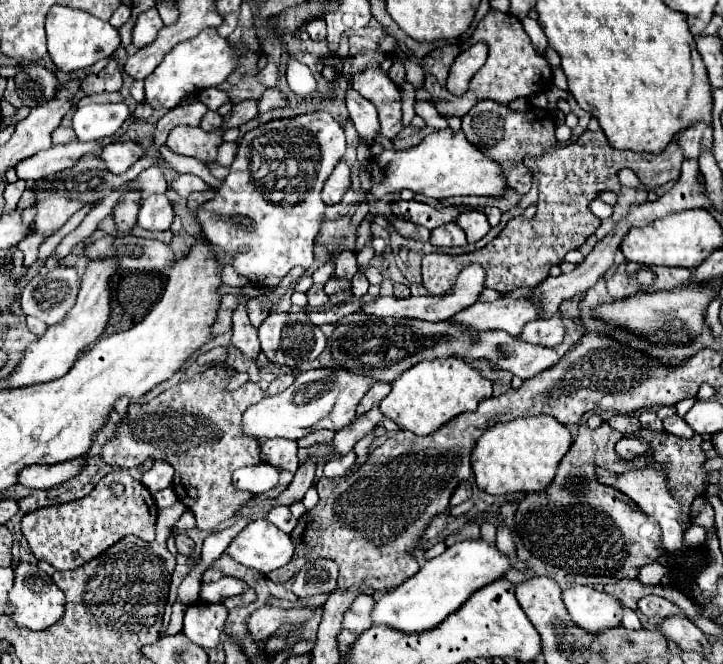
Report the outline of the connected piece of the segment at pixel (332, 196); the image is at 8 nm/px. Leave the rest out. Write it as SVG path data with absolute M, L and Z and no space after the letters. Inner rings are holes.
M339 161L323 185L323 201L327 205L339 203L349 187L351 187L351 171L345 161Z

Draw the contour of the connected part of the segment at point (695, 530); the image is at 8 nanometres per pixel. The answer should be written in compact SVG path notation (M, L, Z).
M691 525L685 533L685 547L703 547L707 531L701 525Z

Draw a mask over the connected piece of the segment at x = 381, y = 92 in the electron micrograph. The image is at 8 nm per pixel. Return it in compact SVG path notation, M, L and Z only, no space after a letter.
M369 67L367 71L355 75L351 87L377 107L381 133L389 139L399 135L403 129L399 87L379 67Z

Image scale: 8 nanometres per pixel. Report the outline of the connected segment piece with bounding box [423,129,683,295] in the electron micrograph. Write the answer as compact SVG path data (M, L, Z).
M585 131L577 143L559 147L555 151L545 151L541 155L527 155L525 167L533 173L539 185L539 207L533 219L525 215L511 217L499 237L495 237L483 249L465 253L465 255L445 255L431 253L423 257L423 287L433 295L443 295L457 279L459 271L465 265L479 263L487 271L485 285L499 291L509 293L517 287L535 287L541 283L553 265L563 261L563 255L571 249L583 245L583 241L595 233L599 221L589 211L589 201L597 197L601 191L619 191L617 171L629 167L635 175L651 189L661 187L669 181L677 181L683 163L683 149L677 141L671 141L661 153L635 153L635 151L619 151L609 145L605 133Z

